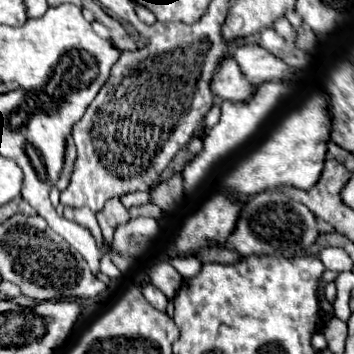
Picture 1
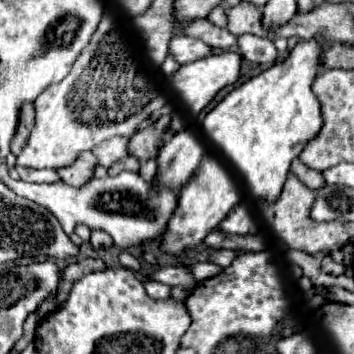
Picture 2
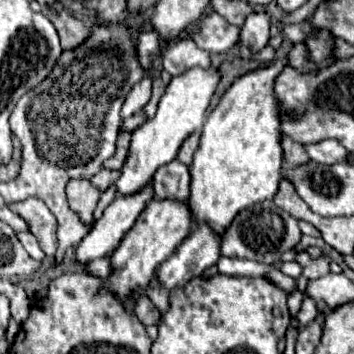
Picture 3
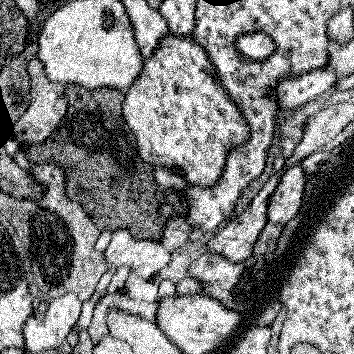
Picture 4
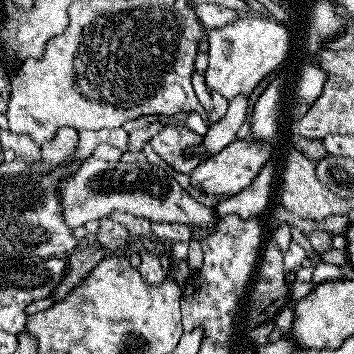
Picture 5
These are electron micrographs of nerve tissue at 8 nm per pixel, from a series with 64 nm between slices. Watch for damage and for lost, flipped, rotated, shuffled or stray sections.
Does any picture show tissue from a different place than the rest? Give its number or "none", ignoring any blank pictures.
4

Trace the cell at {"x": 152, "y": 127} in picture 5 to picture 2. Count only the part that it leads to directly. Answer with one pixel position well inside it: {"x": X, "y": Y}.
{"x": 146, "y": 142}

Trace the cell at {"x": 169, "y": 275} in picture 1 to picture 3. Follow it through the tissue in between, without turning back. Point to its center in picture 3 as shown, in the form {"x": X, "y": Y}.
{"x": 159, "y": 296}

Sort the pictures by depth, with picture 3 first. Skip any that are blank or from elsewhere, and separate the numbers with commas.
3, 1, 2, 5

